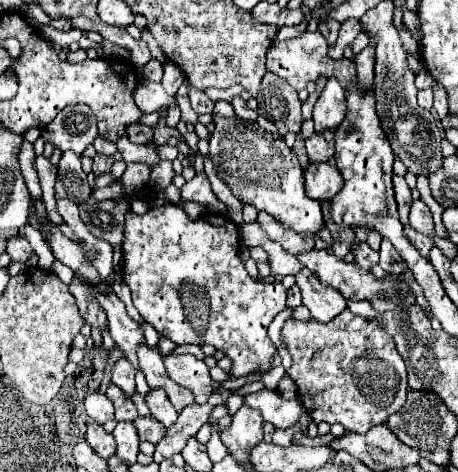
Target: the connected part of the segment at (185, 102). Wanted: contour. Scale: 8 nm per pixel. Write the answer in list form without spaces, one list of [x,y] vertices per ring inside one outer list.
[[[175,95],[175,99],[177,99],[177,103],[181,105],[181,121],[195,125],[199,119],[197,119],[195,111],[191,109],[191,105],[189,105],[189,99],[187,99],[187,97],[181,97],[181,95]]]

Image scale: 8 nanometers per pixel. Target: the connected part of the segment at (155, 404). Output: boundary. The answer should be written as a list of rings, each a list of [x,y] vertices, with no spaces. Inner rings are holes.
[[[151,389],[147,395],[145,395],[145,403],[151,411],[151,415],[163,423],[165,427],[169,427],[171,423],[177,421],[177,411],[173,409],[169,397],[165,397],[165,393],[161,393],[161,389]]]

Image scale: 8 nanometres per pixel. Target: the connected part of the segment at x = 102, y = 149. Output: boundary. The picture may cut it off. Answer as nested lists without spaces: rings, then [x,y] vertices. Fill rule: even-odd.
[[[99,136],[94,140],[93,146],[96,152],[102,153],[107,156],[113,155],[117,150],[117,146],[115,143],[100,138]]]

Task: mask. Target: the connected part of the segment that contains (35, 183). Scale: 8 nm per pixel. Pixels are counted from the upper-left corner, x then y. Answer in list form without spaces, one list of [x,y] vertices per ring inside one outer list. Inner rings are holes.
[[[23,139],[21,143],[21,151],[19,151],[19,167],[21,173],[25,177],[25,183],[29,187],[31,197],[41,197],[41,187],[39,187],[39,179],[37,179],[37,171],[35,171],[35,151],[33,151],[33,143],[29,143],[27,139]]]

